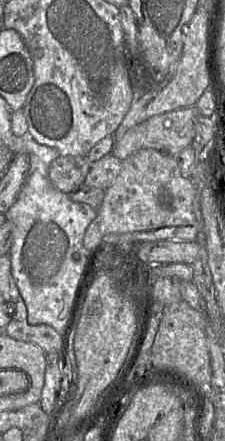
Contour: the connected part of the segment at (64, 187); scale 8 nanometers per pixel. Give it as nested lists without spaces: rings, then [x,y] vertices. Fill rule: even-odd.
[[[59,156],[49,166],[49,179],[57,190],[71,193],[84,183],[91,164],[85,156]]]

